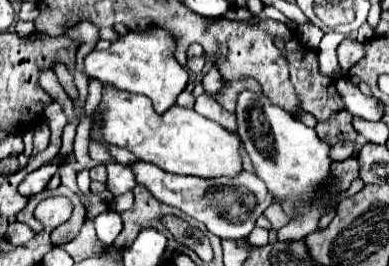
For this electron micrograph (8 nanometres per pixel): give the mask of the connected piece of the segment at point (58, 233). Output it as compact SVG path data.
M60 186L60 194L64 194L66 198L70 198L70 200L72 200L74 210L72 210L70 220L66 220L64 224L60 224L60 226L56 226L56 228L52 230L52 234L50 234L52 244L62 244L62 242L74 240L74 238L78 236L80 228L84 226L84 204L82 204L82 200L80 200L74 192L64 190L62 186Z

